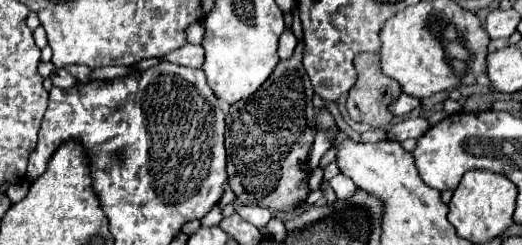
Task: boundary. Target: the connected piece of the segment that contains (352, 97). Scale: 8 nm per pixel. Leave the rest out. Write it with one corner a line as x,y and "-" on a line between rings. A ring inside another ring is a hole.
361,53
359,57
355,57
353,65
357,69
357,81
351,87
351,91
347,93
349,117
353,121
359,121
359,123
365,123
365,125
371,125
371,127
385,127
393,119
393,115
389,113
387,107
395,101
395,97
399,97
401,85
395,79
389,79
381,73
377,53

